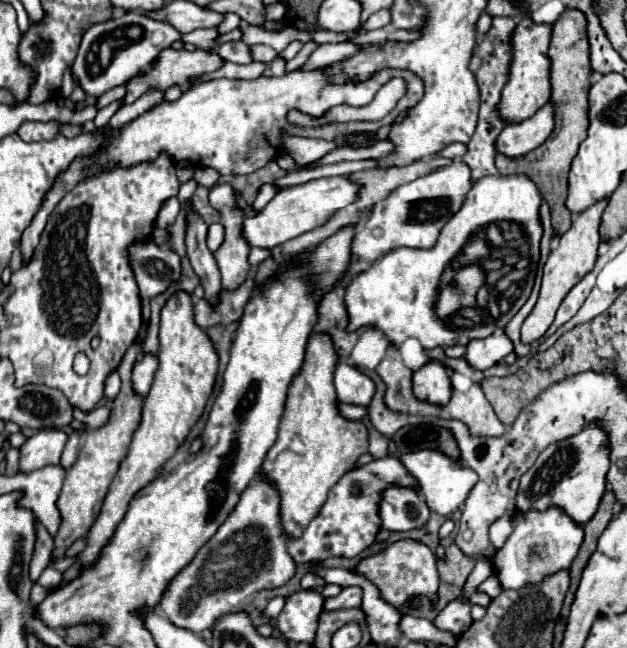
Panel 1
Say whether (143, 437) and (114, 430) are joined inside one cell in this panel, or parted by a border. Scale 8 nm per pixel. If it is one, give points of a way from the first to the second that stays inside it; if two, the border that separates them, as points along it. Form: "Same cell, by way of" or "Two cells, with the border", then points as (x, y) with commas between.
Two cells, with the border (101, 509), (110, 484), (114, 481), (120, 469), (120, 464), (128, 453), (132, 436), (141, 420), (143, 399)

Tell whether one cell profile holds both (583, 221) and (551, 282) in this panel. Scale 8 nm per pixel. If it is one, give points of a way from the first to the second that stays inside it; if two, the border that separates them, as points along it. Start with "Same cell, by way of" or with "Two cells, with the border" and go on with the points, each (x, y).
Same cell, by way of (577, 256)

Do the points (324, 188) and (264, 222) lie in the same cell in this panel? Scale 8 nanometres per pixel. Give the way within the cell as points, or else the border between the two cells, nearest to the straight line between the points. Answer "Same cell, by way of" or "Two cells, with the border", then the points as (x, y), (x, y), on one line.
Same cell, by way of (291, 208)

